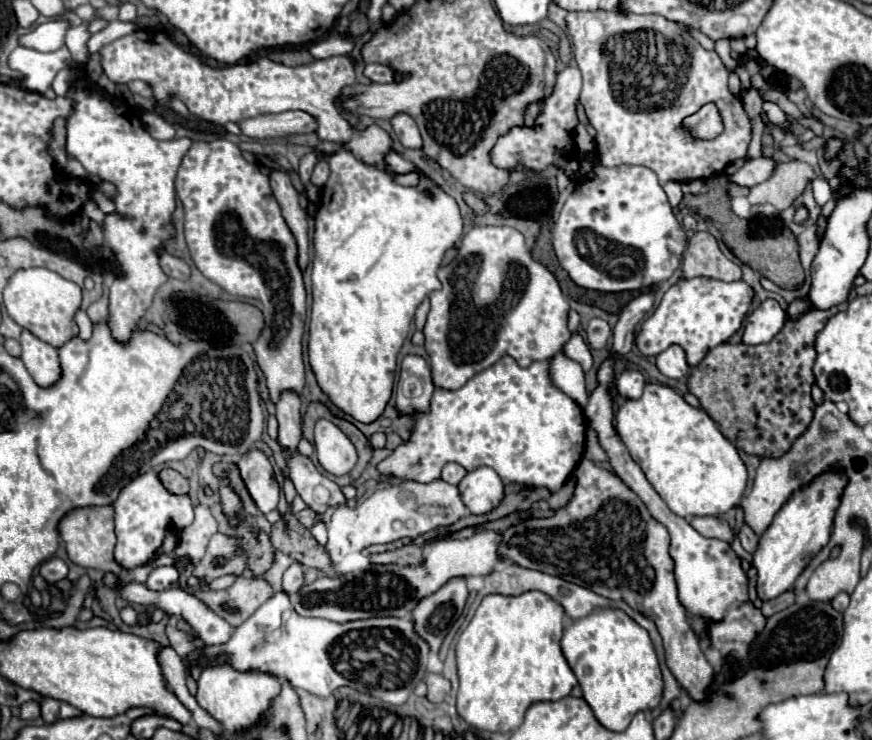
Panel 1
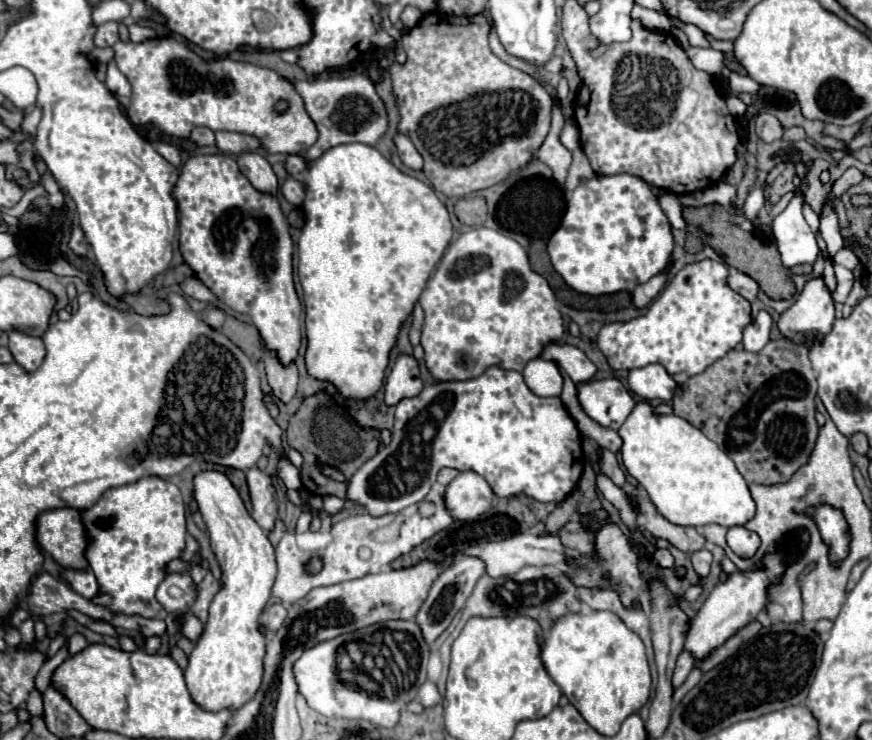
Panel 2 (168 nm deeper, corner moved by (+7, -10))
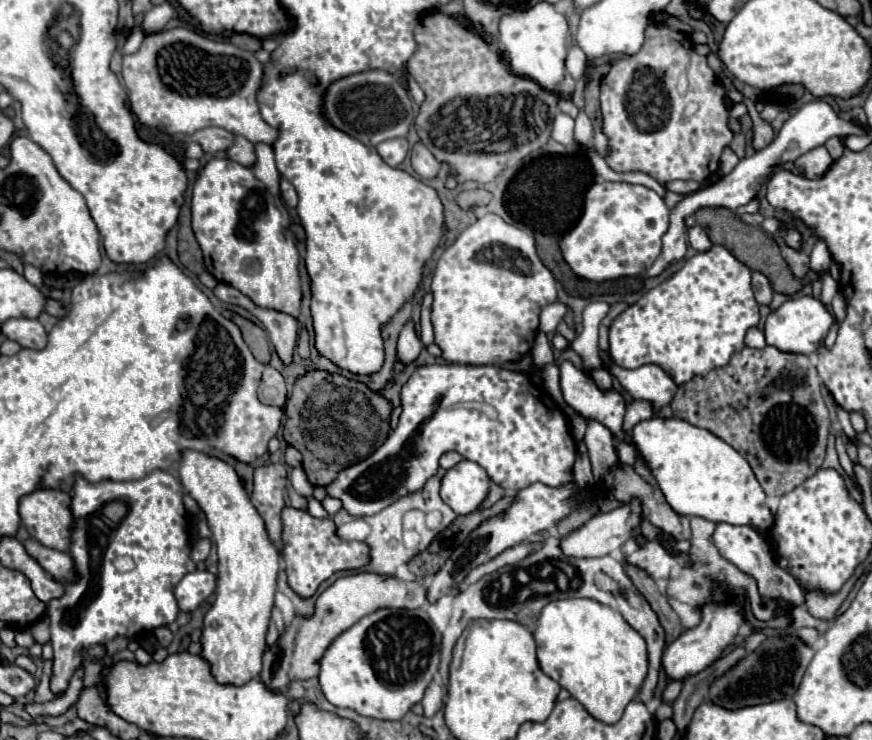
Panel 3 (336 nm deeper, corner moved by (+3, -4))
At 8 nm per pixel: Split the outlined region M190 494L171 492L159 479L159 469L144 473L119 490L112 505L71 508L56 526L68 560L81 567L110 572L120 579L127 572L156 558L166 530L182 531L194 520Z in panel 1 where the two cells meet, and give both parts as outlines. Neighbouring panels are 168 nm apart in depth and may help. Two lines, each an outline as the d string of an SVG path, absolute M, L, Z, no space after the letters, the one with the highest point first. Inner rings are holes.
M159 469L139 475L126 483L112 504L112 522L116 536L112 555L116 563L127 572L148 564L156 558L163 546L166 530L178 533L193 523L194 506L190 494L171 492L163 484L162 479L159 479Z
M112 505L71 508L60 518L56 530L66 546L68 560L81 567L114 573L120 579L127 571L116 563L112 555L116 544L112 514Z

